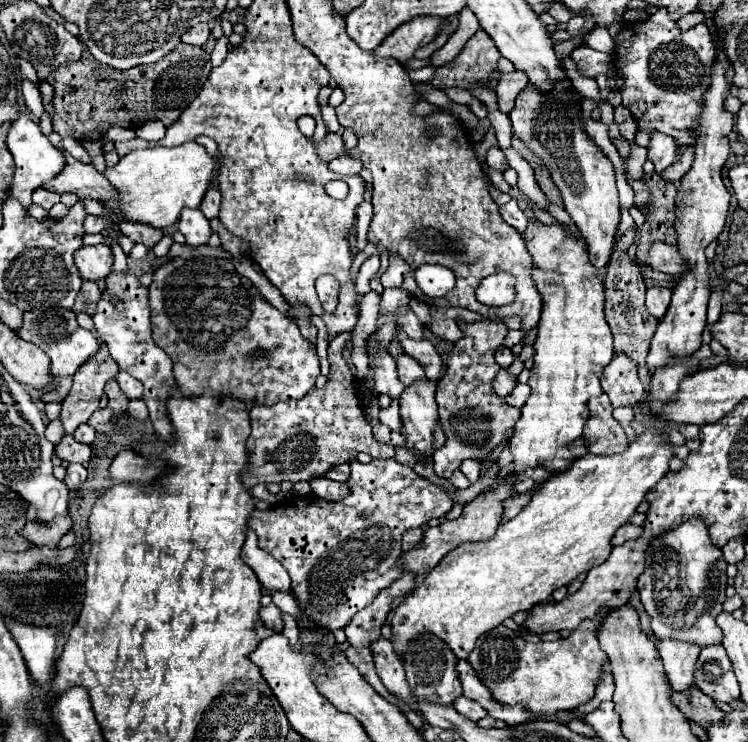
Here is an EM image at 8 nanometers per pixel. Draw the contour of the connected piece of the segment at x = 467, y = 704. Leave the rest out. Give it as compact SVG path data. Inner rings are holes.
M459 696L459 698L455 698L457 702L453 704L463 716L467 716L467 718L471 718L473 722L479 722L487 712L475 702L475 700L467 700L465 696Z

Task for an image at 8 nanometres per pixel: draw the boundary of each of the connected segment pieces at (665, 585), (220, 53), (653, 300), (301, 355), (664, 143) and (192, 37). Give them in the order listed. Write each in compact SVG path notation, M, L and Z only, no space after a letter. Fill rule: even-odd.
M699 516L685 520L677 528L651 540L647 548L645 572L639 576L637 586L645 610L653 616L653 632L659 640L677 638L699 646L721 642L721 628L717 628L715 616L723 610L723 602L727 598L725 568L727 562L723 562L723 552L711 542L709 526ZM713 570L719 572L719 584L711 584ZM697 606L701 606L701 612Z
M221 36L217 40L217 46L215 46L213 54L211 54L211 64L213 66L219 66L225 60L225 56L227 56L227 44L229 44L229 38L227 36Z
M651 286L647 290L647 310L651 316L655 316L657 320L661 320L669 308L671 302L671 288L665 286Z
M173 258L159 266L149 286L149 306L153 338L171 356L177 386L181 386L187 396L199 394L199 386L203 386L219 394L231 394L241 400L257 400L257 404L273 406L281 400L299 400L315 386L319 376L315 346L299 334L295 320L283 316L271 306L229 260Z
M653 130L647 150L649 150L649 160L655 164L655 172L661 174L665 168L675 164L677 156L681 152L681 146L677 144L677 140L673 136Z
M195 24L195 26L193 26L189 32L185 32L185 36L181 36L181 40L183 40L185 44L203 46L203 44L207 42L209 34L211 34L211 28L209 28L209 24Z

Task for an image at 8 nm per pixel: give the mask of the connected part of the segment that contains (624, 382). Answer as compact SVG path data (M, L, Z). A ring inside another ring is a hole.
M615 356L609 362L605 374L601 374L601 384L613 406L633 406L635 402L644 400L645 390L637 376L637 364L625 360L625 356Z

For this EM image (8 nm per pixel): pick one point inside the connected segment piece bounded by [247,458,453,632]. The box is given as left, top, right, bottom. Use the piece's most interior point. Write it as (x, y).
(334, 555)

